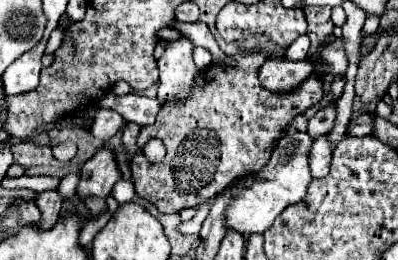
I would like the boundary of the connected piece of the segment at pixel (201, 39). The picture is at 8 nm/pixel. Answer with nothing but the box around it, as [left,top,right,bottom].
[173,21,227,63]

